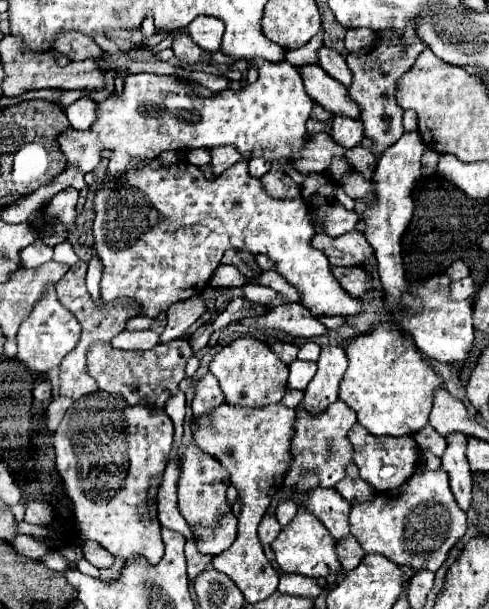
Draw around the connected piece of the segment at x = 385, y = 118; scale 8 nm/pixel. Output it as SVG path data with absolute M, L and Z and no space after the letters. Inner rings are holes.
M418 18L410 20L410 24L406 24L406 32L402 32L402 36L398 36L398 32L376 32L376 40L368 48L362 48L356 54L352 54L352 58L346 58L346 62L354 74L354 82L348 88L348 94L362 108L364 136L368 136L374 142L372 152L376 156L380 156L390 144L394 144L398 140L398 136L404 134L404 126L402 126L404 110L396 102L398 80L414 66L418 56L426 50L426 44L422 44L422 40L416 38L418 36L416 22L418 22Z

